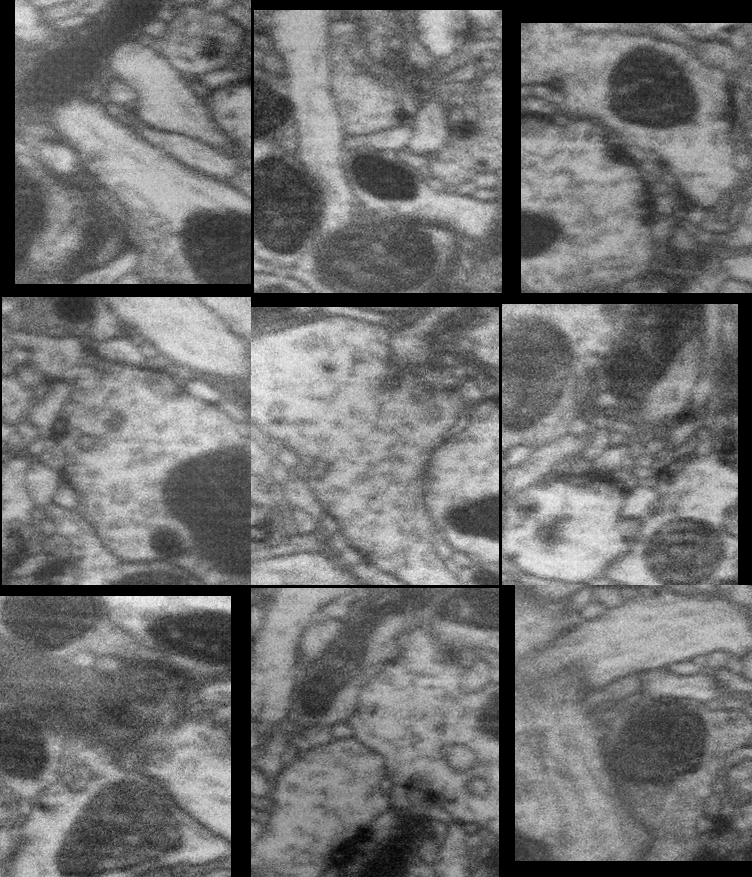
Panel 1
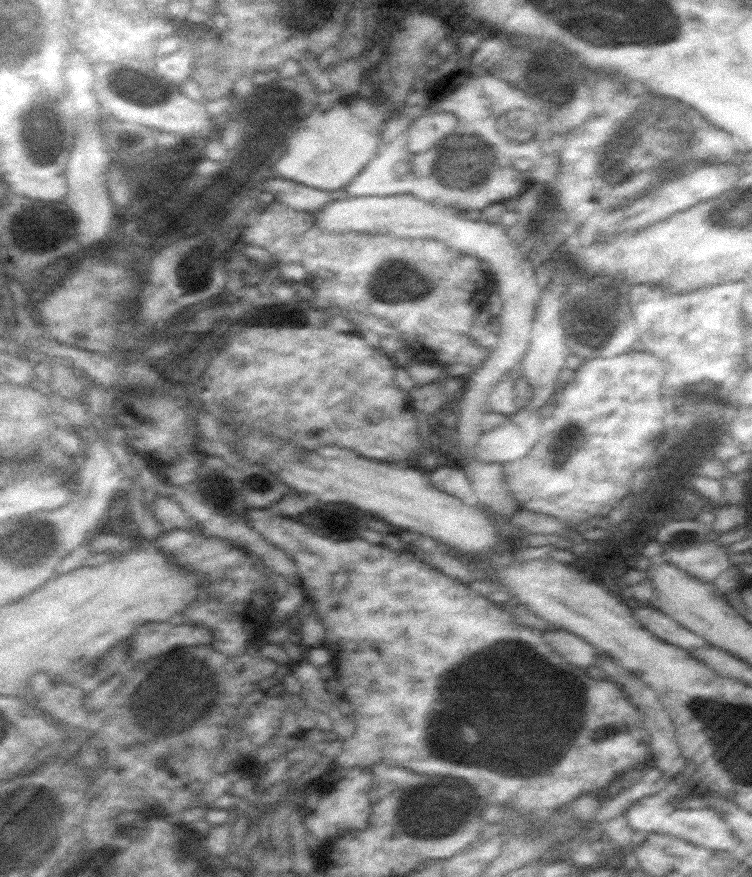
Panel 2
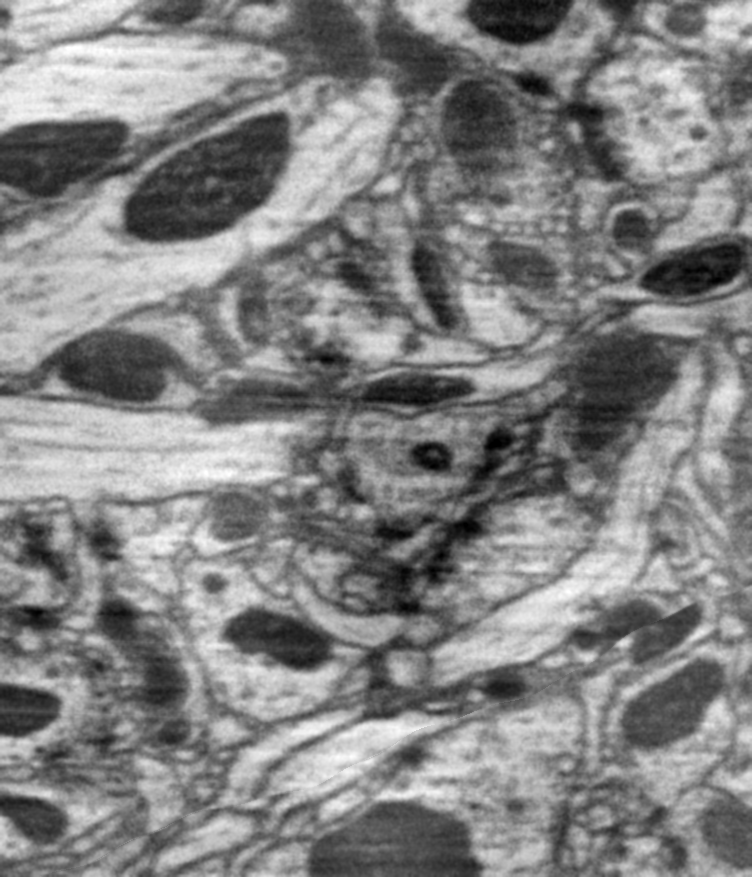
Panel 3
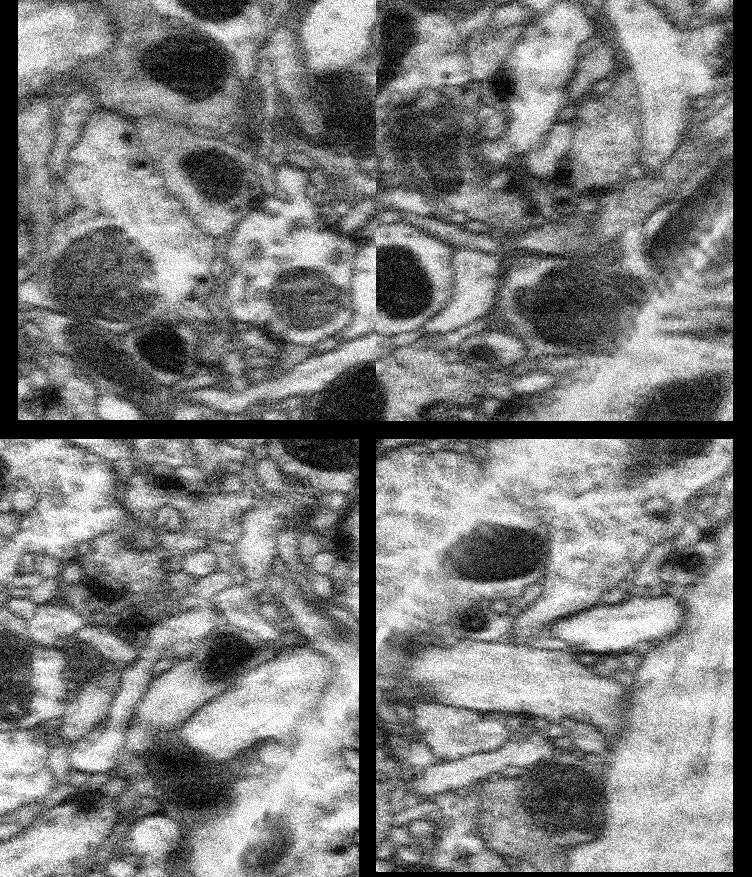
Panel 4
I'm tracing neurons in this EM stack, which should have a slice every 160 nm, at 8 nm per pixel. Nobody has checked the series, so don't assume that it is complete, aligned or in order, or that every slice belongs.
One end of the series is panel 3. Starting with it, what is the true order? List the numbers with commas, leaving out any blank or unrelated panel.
3, 2, 1, 4

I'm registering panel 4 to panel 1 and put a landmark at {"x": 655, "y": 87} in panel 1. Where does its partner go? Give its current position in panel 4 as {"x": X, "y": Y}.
{"x": 366, "y": 407}

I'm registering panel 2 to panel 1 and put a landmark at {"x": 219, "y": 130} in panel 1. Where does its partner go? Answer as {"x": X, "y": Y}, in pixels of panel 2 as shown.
{"x": 740, "y": 629}

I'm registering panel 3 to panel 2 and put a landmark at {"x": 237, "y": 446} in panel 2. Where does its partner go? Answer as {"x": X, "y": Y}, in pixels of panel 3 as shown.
{"x": 601, "y": 602}

